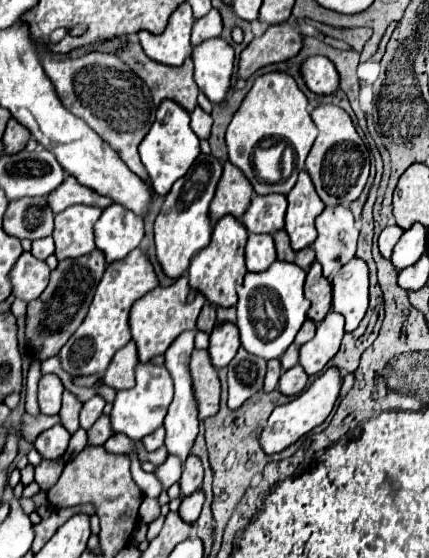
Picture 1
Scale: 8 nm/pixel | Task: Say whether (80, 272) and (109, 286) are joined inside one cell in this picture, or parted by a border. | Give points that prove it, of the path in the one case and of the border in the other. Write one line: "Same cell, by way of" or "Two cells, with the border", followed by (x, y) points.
Two cells, with the border (60, 351), (83, 323), (89, 311), (89, 306), (93, 301), (95, 290), (105, 273), (108, 263)

